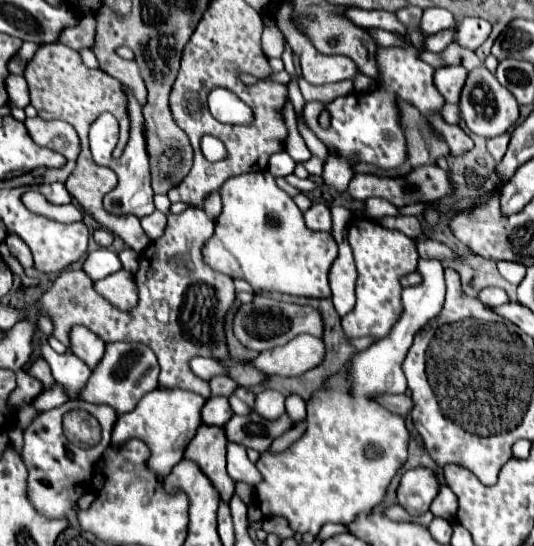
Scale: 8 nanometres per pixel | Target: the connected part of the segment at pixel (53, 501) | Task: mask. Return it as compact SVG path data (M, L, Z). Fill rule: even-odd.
M67 401L65 405L61 405L57 409L41 413L25 429L21 457L29 471L27 497L39 515L43 515L47 519L65 519L69 523L69 527L77 527L77 523L79 523L77 501L83 493L87 493L91 489L93 467L95 467L93 463L97 463L101 459L101 455L105 453L105 447L109 447L109 439L111 439L115 421L117 421L117 411L113 411L113 407L109 407L109 405L93 405L87 401ZM69 409L85 409L91 415L95 415L95 419L101 423L101 429L103 429L103 439L99 445L95 445L91 449L79 449L65 439L63 429L61 429L61 417Z

